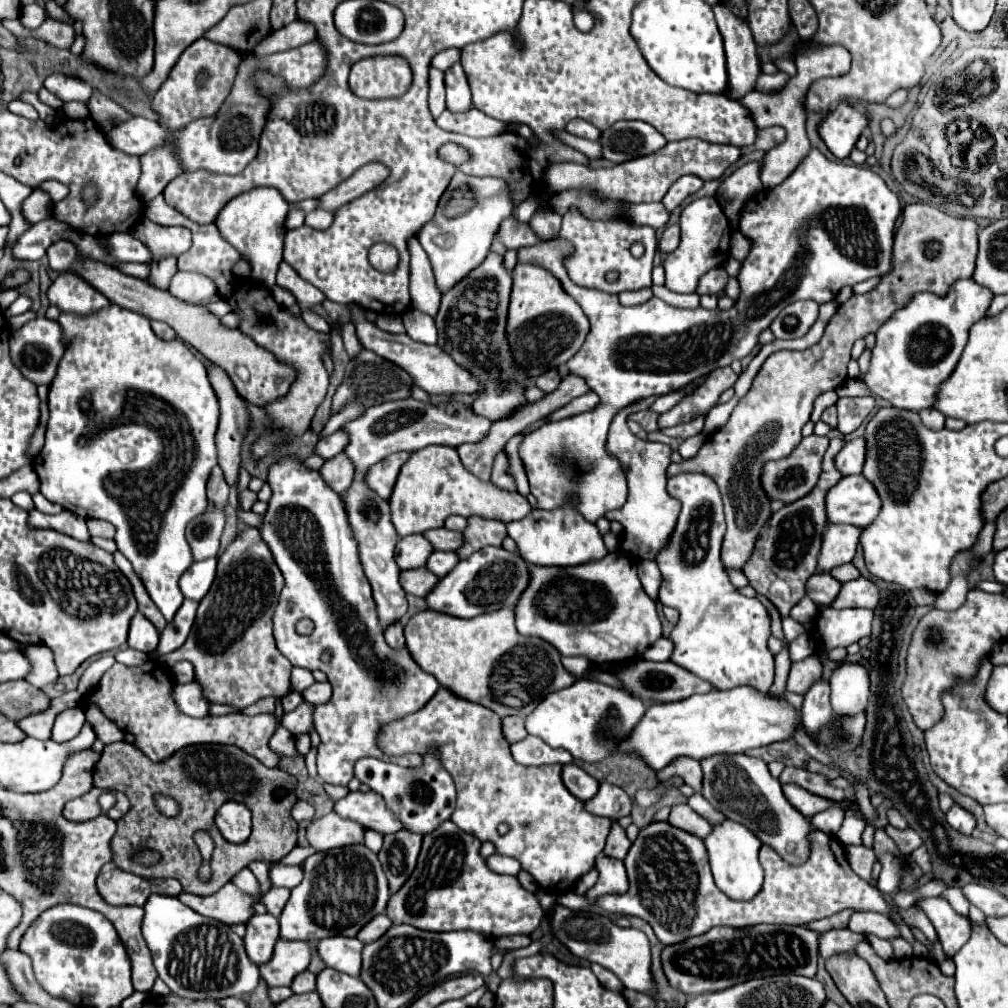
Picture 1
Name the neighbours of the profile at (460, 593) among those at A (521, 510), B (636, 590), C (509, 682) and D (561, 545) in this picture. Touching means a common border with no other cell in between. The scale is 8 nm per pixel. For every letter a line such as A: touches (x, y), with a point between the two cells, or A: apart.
A: apart
B: touches (524, 588)
C: touches (467, 618)
D: touches (522, 558)

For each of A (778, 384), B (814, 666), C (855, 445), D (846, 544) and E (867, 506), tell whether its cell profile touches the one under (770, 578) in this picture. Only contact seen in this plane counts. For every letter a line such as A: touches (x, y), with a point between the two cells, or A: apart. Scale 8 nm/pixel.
A: touches (755, 541)
B: apart
C: touches (834, 462)
D: touches (820, 547)
E: touches (824, 500)

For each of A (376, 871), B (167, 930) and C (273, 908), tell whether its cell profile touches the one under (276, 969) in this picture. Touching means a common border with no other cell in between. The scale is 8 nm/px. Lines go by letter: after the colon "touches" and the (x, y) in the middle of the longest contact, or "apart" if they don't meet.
A: touches (288, 939)
B: touches (257, 971)
C: apart

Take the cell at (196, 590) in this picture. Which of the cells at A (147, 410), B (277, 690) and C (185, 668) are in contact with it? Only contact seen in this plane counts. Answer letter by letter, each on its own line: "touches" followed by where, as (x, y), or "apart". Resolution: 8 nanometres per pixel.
A: touches (180, 578)
B: touches (212, 582)
C: apart

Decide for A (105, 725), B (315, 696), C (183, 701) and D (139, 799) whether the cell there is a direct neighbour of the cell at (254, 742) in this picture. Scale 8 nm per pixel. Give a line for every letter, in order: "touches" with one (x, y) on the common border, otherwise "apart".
A: touches (108, 718)
B: apart
C: touches (178, 708)
D: touches (201, 743)

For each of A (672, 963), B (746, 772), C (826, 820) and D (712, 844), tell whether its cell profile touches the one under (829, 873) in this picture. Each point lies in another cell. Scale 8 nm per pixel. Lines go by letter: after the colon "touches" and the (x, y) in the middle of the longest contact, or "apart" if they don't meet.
A: touches (734, 927)
B: touches (789, 863)
C: touches (824, 832)
D: touches (724, 891)

